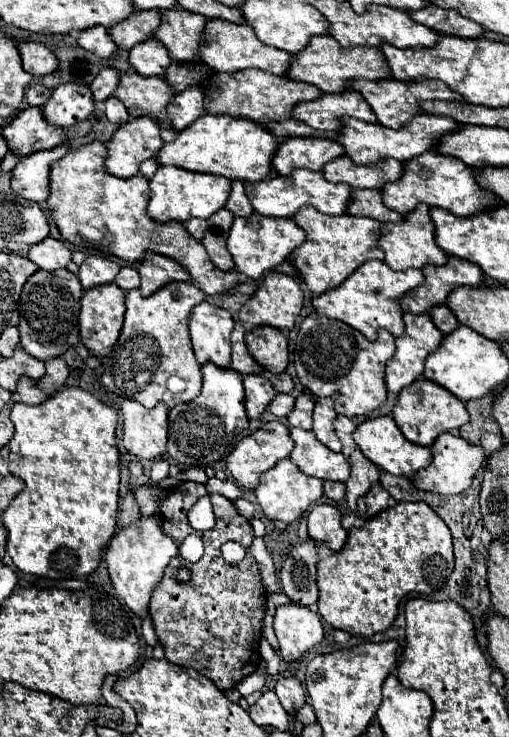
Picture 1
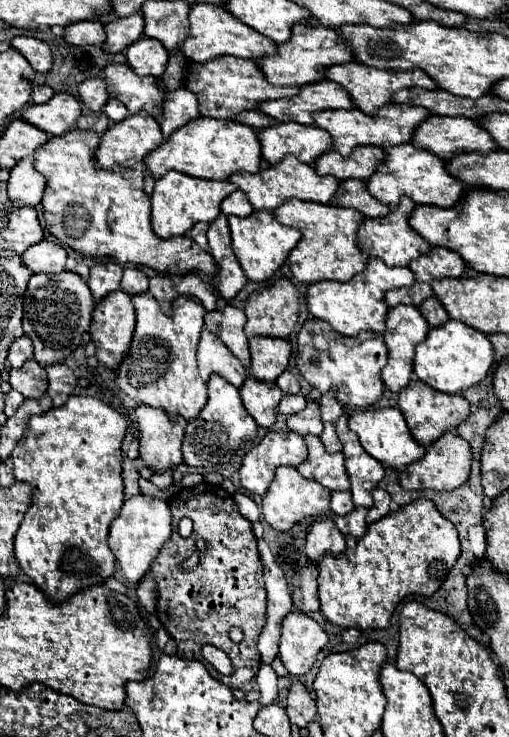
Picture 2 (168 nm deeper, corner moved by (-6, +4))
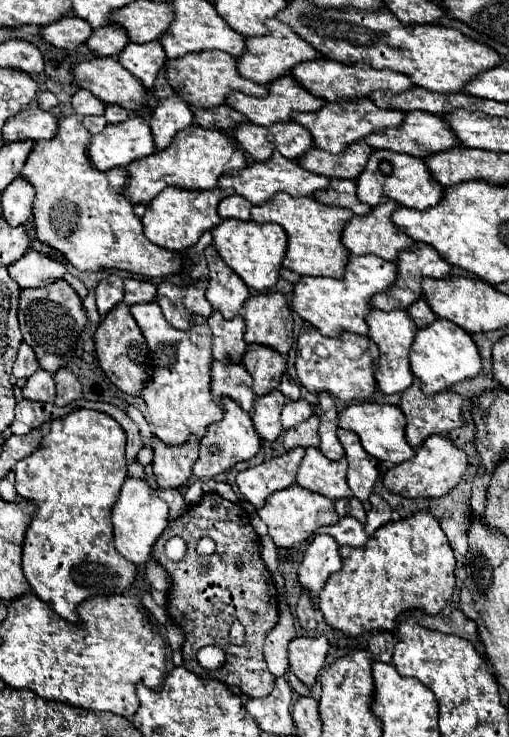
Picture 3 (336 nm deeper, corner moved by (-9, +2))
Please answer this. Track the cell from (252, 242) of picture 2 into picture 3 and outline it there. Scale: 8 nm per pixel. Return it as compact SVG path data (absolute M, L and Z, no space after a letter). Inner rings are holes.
M227 218L219 226L215 226L211 232L213 232L213 244L217 246L221 258L241 276L241 280L249 288L253 288L257 292L267 292L267 290L271 290L275 286L275 282L279 278L283 256L287 252L287 232L279 224L257 224L253 220L243 222L243 220L237 220L237 218Z

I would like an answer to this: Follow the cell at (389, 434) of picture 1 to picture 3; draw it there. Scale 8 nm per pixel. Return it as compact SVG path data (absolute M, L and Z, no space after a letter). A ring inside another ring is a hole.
M371 402L349 404L339 414L339 426L345 430L353 430L361 438L363 448L381 462L395 466L413 458L415 454L415 450L405 440L405 416L399 406L389 406L389 404L381 406L381 404L371 404Z

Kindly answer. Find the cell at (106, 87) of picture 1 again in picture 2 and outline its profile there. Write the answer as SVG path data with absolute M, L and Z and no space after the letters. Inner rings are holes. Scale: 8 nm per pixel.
M88 78L82 84L78 84L80 100L84 106L92 112L100 112L104 104L108 102L108 92L106 92L106 82L102 78Z

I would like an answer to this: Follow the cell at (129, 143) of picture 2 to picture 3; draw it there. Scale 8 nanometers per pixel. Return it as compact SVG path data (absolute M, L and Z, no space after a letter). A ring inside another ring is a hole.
M131 116L121 124L107 124L89 144L89 158L97 170L127 166L153 152L157 152L155 140L147 120L141 116Z

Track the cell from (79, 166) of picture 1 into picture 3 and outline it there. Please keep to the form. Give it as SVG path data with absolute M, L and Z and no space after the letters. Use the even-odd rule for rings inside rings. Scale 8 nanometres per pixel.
M61 116L59 118L59 132L51 140L41 140L31 150L21 176L29 178L29 182L35 186L37 194L33 200L33 220L37 238L51 248L59 250L77 270L97 272L103 268L115 268L115 270L127 270L141 276L169 276L179 274L183 268L189 268L191 262L185 254L161 248L153 242L149 242L143 234L141 218L135 216L133 208L135 204L125 196L125 186L129 182L129 172L125 168L113 168L109 172L97 170L87 154L91 142L91 134L83 128L79 116Z

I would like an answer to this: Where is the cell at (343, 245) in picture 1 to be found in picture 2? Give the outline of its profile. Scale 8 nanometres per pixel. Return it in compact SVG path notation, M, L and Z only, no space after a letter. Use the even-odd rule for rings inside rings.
M292 198L290 202L278 206L278 210L274 210L272 214L280 224L298 228L302 232L300 242L288 256L288 264L296 280L304 284L312 284L320 280L348 282L354 274L366 268L368 256L362 254L360 248L356 246L356 232L364 220L364 216L358 210L338 208L332 204L322 206L318 202L302 202L298 198Z

